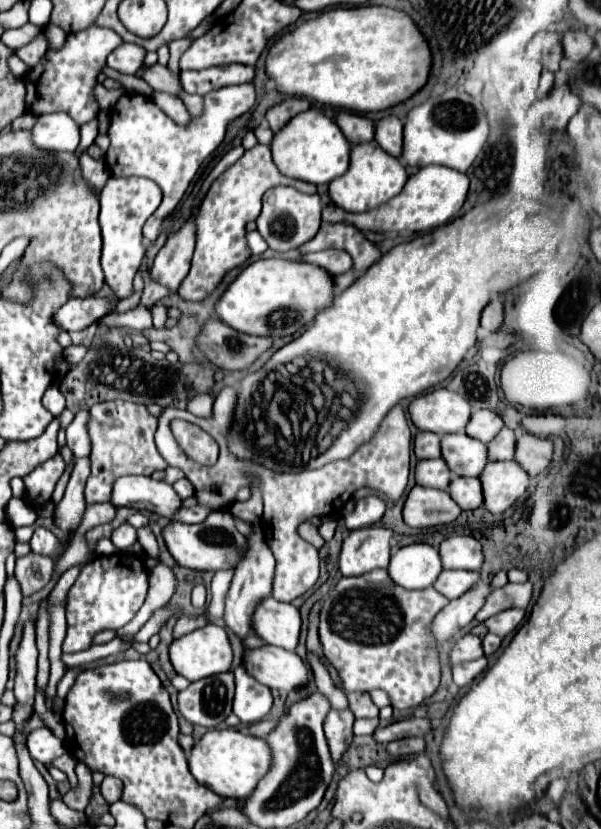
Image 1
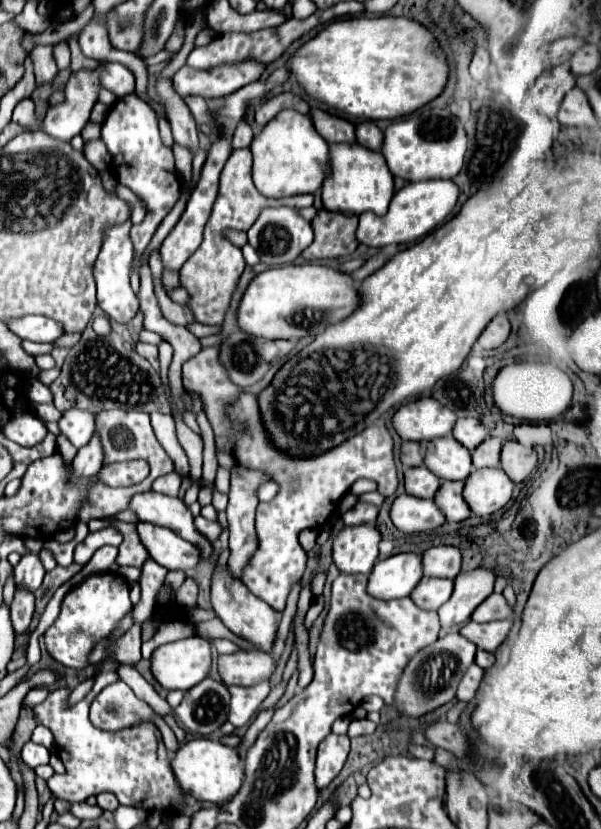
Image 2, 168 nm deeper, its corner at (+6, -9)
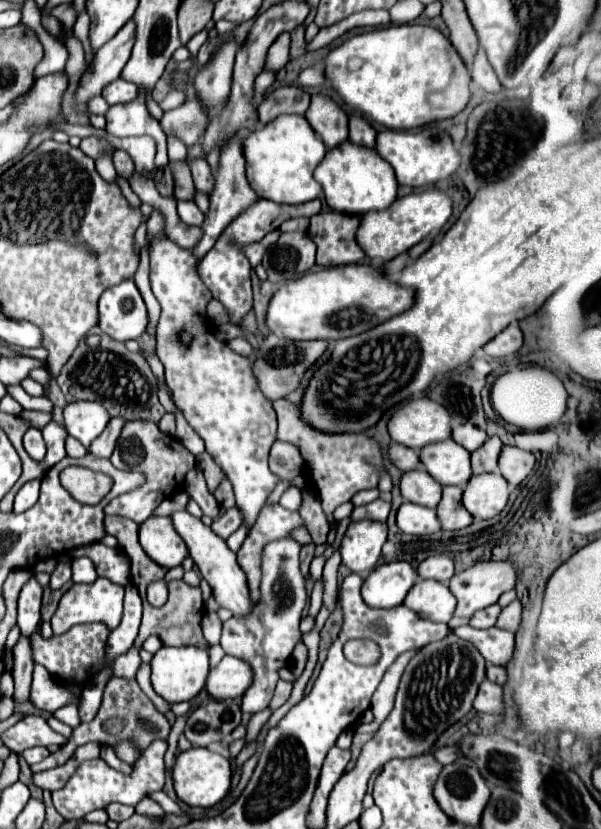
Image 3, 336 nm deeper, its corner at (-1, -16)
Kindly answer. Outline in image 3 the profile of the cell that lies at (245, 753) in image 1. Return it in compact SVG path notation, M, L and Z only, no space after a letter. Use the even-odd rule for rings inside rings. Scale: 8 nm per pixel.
M190 748L186 752L180 752L172 770L174 778L174 790L182 802L188 806L200 806L200 808L212 808L220 800L224 800L232 786L232 764L226 756L212 752L210 748Z

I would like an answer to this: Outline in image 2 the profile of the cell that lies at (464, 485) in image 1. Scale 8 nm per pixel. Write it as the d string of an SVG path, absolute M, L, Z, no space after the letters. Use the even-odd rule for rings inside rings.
M443 481L439 491L435 493L435 503L441 509L441 513L447 517L447 521L463 521L471 515L469 505L463 501L461 481Z

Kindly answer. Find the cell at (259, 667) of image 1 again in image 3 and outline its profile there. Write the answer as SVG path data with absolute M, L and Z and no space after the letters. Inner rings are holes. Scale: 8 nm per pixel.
M224 656L222 662L210 670L206 690L216 700L238 698L252 686L252 668L248 662L236 656Z

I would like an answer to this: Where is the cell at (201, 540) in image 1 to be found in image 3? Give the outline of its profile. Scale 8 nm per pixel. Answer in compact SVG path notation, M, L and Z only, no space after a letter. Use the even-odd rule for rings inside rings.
M150 516L140 524L140 544L144 552L164 568L182 566L184 558L188 558L188 548L168 518Z

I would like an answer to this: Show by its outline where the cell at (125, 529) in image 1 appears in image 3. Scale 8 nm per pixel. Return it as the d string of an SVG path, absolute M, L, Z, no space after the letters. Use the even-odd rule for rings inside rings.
M88 544L88 546L78 546L68 552L72 558L78 556L88 556L96 564L96 572L100 578L108 578L114 584L126 586L130 582L130 564L128 556L120 548L108 548L104 544Z

